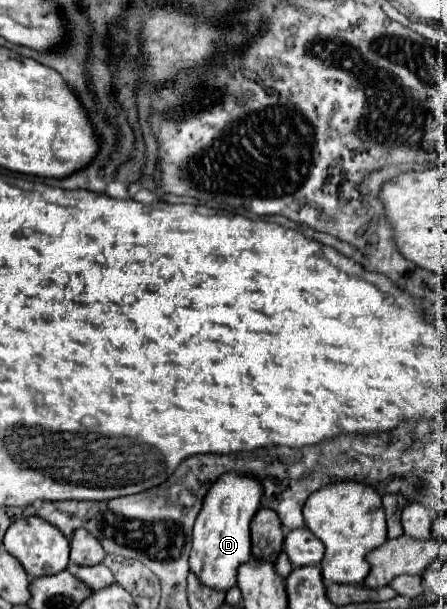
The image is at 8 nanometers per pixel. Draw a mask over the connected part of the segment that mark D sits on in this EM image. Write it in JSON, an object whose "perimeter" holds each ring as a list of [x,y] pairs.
{"perimeter":[[[224,474],[218,478],[204,498],[204,506],[194,524],[194,540],[190,552],[190,572],[210,590],[228,592],[236,586],[238,566],[252,558],[250,520],[260,506],[262,488],[254,478],[242,474]]]}

